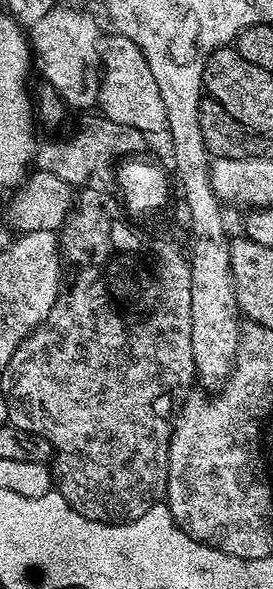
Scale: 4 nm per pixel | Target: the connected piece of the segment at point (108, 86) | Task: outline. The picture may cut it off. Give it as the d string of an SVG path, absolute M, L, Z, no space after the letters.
M118 34L102 47L102 78L100 80L99 110L110 121L121 125L130 125L145 133L165 130L166 109L162 103L162 93L158 91L158 81L154 81L154 73L150 73L150 65L146 65L146 57L126 37Z

